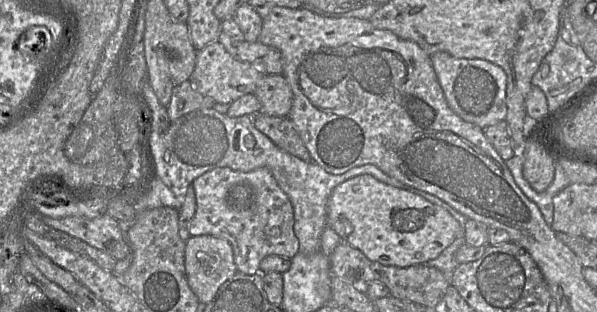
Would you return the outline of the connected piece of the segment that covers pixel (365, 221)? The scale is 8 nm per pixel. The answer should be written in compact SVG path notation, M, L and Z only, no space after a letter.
M369 174L352 177L333 189L326 205L326 226L333 229L341 237L342 242L346 242L350 246L360 250L369 260L385 266L396 266L399 268L425 264L429 260L437 258L456 238L464 236L464 228L461 229L459 222L444 208L429 202L420 195L385 184Z

